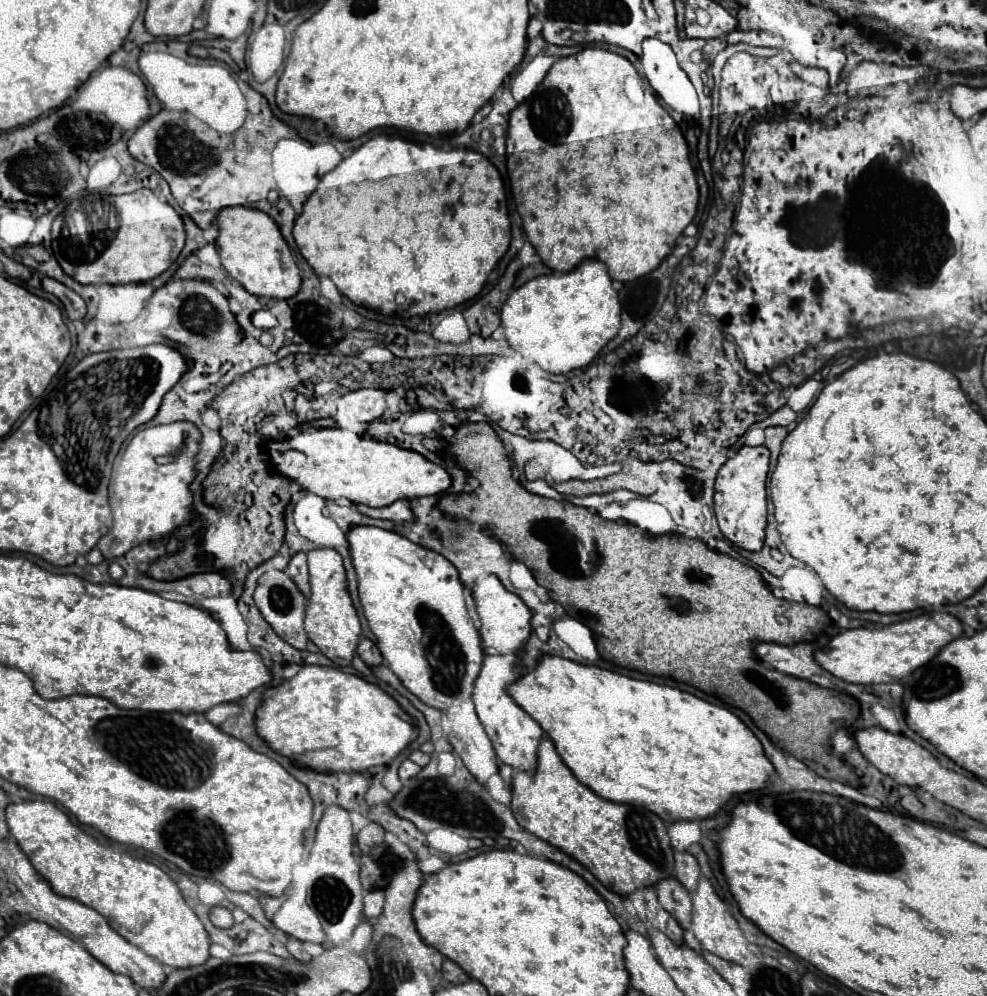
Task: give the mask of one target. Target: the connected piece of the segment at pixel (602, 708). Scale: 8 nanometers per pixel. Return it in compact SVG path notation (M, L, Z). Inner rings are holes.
M540 655L536 669L506 691L538 721L582 785L608 801L644 807L666 823L712 817L732 795L762 789L774 775L760 741L732 711L676 687Z

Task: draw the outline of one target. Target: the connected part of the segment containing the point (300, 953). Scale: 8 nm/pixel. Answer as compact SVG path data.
M288 939L286 949L288 949L290 955L292 955L294 959L298 959L298 961L308 961L308 959L312 959L312 957L304 951L304 945L302 945L300 941L296 941L296 939Z

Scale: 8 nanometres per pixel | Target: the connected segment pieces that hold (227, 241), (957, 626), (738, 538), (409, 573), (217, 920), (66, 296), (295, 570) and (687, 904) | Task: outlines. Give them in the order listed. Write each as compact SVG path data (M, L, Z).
M224 207L216 217L216 247L226 273L248 293L258 297L290 299L301 287L301 276L292 253L270 215L248 207Z
M924 613L882 629L846 629L832 637L832 641L814 653L816 663L846 683L872 685L872 683L892 683L900 677L910 675L916 667L922 667L952 639L962 635L962 623L948 613Z
M742 447L732 459L728 459L716 477L714 485L714 513L722 535L734 545L746 551L760 551L766 539L766 515L768 495L766 477L770 469L770 451L766 447Z
M354 527L346 537L350 541L360 605L370 631L376 635L376 645L384 657L384 665L400 677L410 693L434 709L446 711L456 701L470 699L474 681L484 663L484 649L480 633L466 611L464 585L460 583L458 569L440 553L424 549L394 531L380 527Z
M212 907L212 909L210 909L210 921L212 921L216 927L222 927L222 929L234 925L232 913L230 913L230 909L226 909L226 907Z
M50 277L42 279L42 287L44 287L44 291L48 291L54 297L60 299L68 319L74 321L74 319L84 319L86 317L86 303L84 303L84 299L80 295L76 295L72 289L68 289L66 285L62 285L60 281L54 281Z
M306 553L294 555L292 557L292 563L288 563L288 567L286 567L286 573L296 583L296 587L300 589L300 593L308 599L310 597L310 575L308 575Z
M674 877L660 881L656 893L660 905L680 923L682 929L688 929L692 921L692 895Z

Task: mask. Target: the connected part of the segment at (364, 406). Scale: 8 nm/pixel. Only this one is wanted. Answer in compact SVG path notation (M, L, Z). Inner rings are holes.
M384 389L350 391L338 399L336 419L358 419L370 423L386 411L386 395L388 391Z

